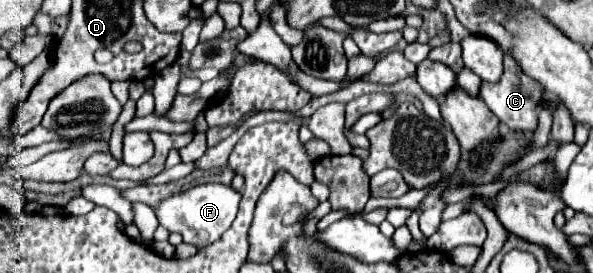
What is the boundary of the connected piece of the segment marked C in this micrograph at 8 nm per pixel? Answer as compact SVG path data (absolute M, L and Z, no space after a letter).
M510 52L504 54L504 74L500 82L496 84L484 82L480 90L480 98L500 118L502 124L506 124L512 132L528 132L528 134L538 130L538 106L542 96L544 96L544 86L538 80L532 80L528 74L524 74L520 70L520 64Z

